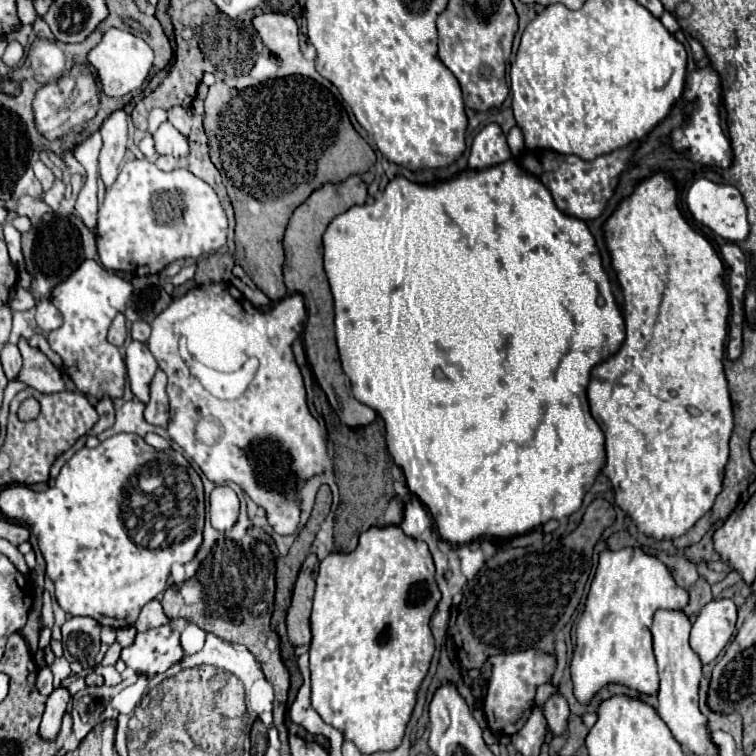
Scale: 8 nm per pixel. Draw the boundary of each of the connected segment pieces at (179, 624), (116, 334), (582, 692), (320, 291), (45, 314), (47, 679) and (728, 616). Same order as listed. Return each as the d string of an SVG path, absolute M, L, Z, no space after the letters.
M172 619L168 625L138 633L134 645L122 649L122 661L146 679L164 673L184 657L180 635L186 625L186 619Z
M120 313L114 321L112 321L112 325L110 325L110 331L108 331L108 341L112 343L112 345L116 345L116 347L122 347L122 343L124 343L124 339L126 339L126 325L124 325L124 315Z
M626 547L620 551L604 551L600 555L600 563L596 575L592 579L586 609L576 627L576 649L572 655L570 671L574 695L582 705L588 705L590 699L606 685L624 685L640 695L656 695L658 693L658 671L656 659L652 653L652 617L658 609L682 611L688 605L688 591L676 585L670 569L656 557L642 553L640 549Z
M352 175L352 177L348 177L344 183L340 183L340 185L332 185L332 183L328 183L328 185L324 185L322 189L318 189L316 193L312 193L312 197L308 197L308 201L304 201L304 205L300 205L300 207L292 213L292 217L290 217L283 238L283 248L285 252L283 276L287 293L289 295L294 293L301 293L304 295L307 313L309 315L307 316L306 325L308 325L308 317L310 317L310 315L312 315L312 311L314 311L312 307L332 307L332 319L334 319L333 299L323 267L322 237L324 235L324 231L326 231L328 223L330 223L336 215L340 215L340 213L344 213L344 211L348 211L348 209L350 209L350 207L354 207L354 205L364 205L364 203L366 203L366 197L368 197L368 193L366 193L366 183L364 183L358 175Z
M48 299L38 301L38 305L36 305L36 323L42 329L42 333L50 333L50 331L54 331L62 325L60 311Z
M42 667L42 669L38 671L36 688L42 695L46 695L46 697L52 693L52 673L50 673L48 667Z
M714 599L700 611L692 625L690 645L702 665L712 663L722 653L734 633L736 619L736 605L730 599Z

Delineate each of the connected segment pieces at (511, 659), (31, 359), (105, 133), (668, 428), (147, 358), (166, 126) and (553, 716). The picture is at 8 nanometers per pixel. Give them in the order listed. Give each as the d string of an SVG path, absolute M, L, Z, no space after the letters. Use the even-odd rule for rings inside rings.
M528 649L520 653L494 655L490 657L490 663L492 663L492 675L488 681L488 695L484 701L484 713L488 719L488 727L496 735L514 735L524 727L524 723L528 721L532 713L536 687L550 681L556 669L556 657L536 651L536 649Z
M24 339L18 343L24 365L20 369L20 373L16 375L18 381L26 383L28 387L38 389L40 393L56 393L56 391L64 391L64 381L66 377L62 377L60 369L56 369L42 351L32 349Z
M114 111L100 127L100 135L104 139L104 147L100 151L100 179L108 189L116 181L118 167L126 151L126 135L128 135L126 113Z
M658 173L652 179L642 181L634 193L620 203L620 207L614 211L614 215L606 221L606 245L612 255L612 267L618 275L618 283L624 293L624 319L626 319L626 341L620 347L616 355L612 355L608 361L600 363L592 371L592 379L588 385L588 401L592 409L592 417L600 425L606 437L606 465L602 473L610 479L616 495L616 505L626 511L632 521L636 523L638 531L642 531L648 537L654 537L658 541L662 539L676 539L684 535L700 517L704 517L714 501L716 495L722 491L722 479L724 479L724 469L728 463L728 441L732 435L732 403L728 395L728 383L724 377L724 341L728 335L728 293L722 283L722 273L724 265L714 251L714 247L700 235L696 233L680 215L676 207L676 191L672 179L668 179L666 173Z
M132 341L126 349L126 365L128 365L128 379L132 393L142 401L148 403L148 385L158 369L158 363L146 343Z
M168 121L158 127L154 137L154 149L158 155L172 155L172 157L186 157L190 153L188 139L174 129Z
M552 693L544 705L544 715L554 735L560 735L568 725L568 703L562 693Z

